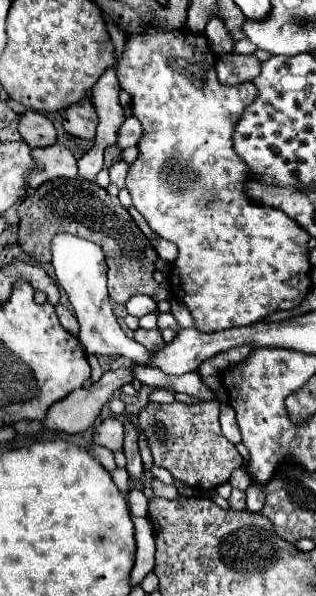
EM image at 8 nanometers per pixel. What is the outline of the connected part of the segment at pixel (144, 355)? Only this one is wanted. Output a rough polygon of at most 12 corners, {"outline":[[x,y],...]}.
{"outline":[[52,237],[52,267],[90,355],[152,363],[112,313],[102,247]]}

